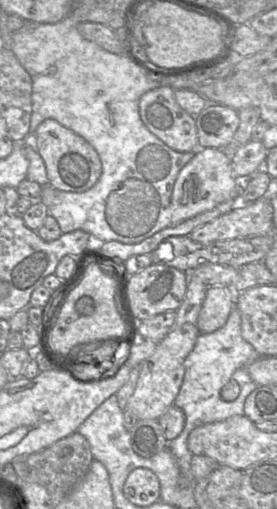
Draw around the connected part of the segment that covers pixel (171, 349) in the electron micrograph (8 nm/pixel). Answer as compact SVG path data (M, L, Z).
M188 276L185 297L176 312L175 323L167 336L158 343L155 353L140 365L136 389L129 399L126 410L132 411L139 420L158 420L171 407L183 383L184 361L194 348L200 332L197 319L208 286L197 276Z

